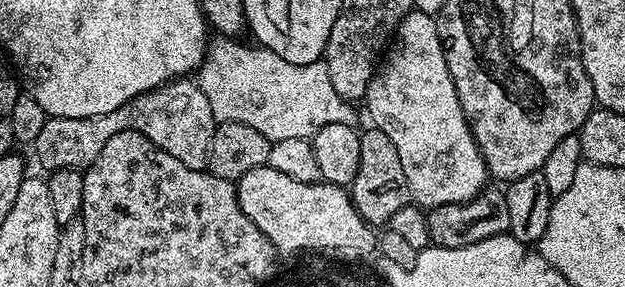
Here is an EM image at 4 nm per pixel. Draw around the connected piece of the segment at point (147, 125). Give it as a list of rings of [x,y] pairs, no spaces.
[[[189,77],[175,78],[172,82],[166,82],[154,90],[144,92],[140,96],[120,104],[120,108],[116,108],[114,112],[108,112],[104,116],[92,116],[91,118],[47,117],[40,136],[37,136],[33,142],[32,151],[46,172],[56,170],[85,171],[86,167],[92,164],[92,160],[96,160],[96,156],[100,156],[104,144],[108,144],[108,140],[112,140],[112,136],[116,136],[116,132],[135,130],[148,136],[148,140],[152,140],[152,144],[156,144],[156,148],[164,148],[164,152],[168,152],[168,156],[176,156],[176,160],[180,160],[180,164],[188,164],[188,168],[193,170],[204,170],[207,169],[208,148],[212,144],[215,125],[212,107],[208,104],[208,96],[204,96],[197,81],[191,80]]]

